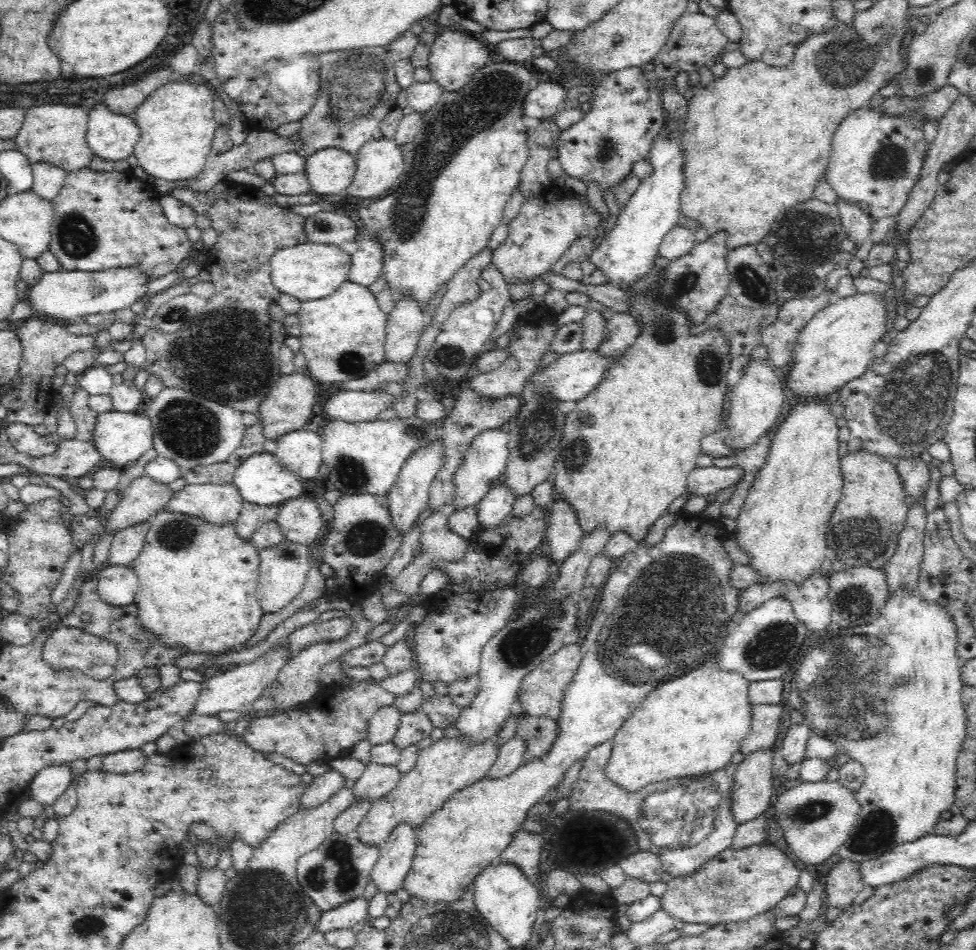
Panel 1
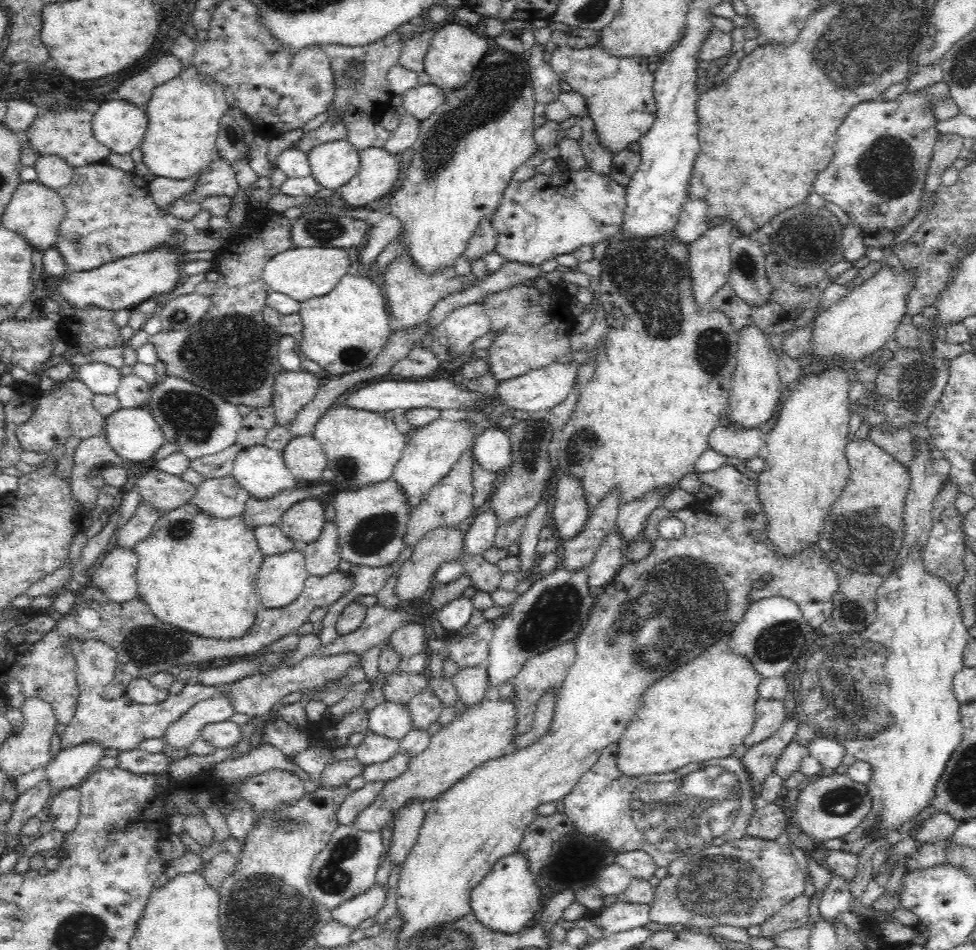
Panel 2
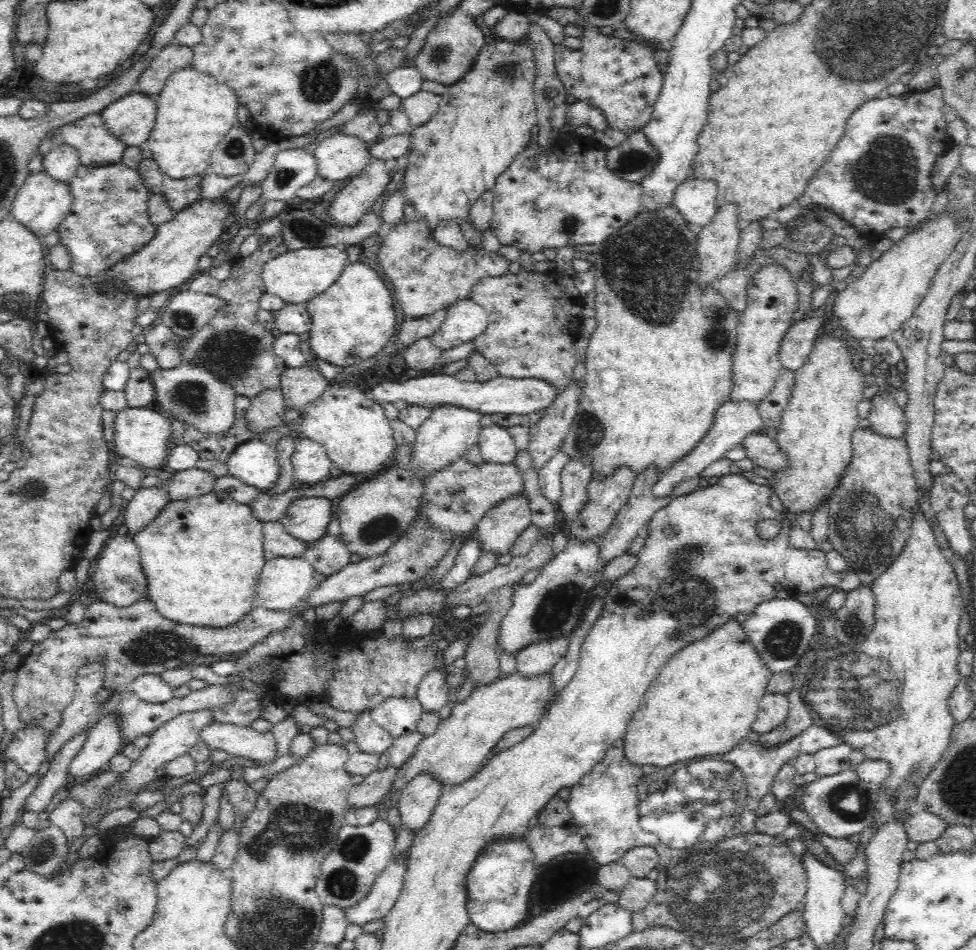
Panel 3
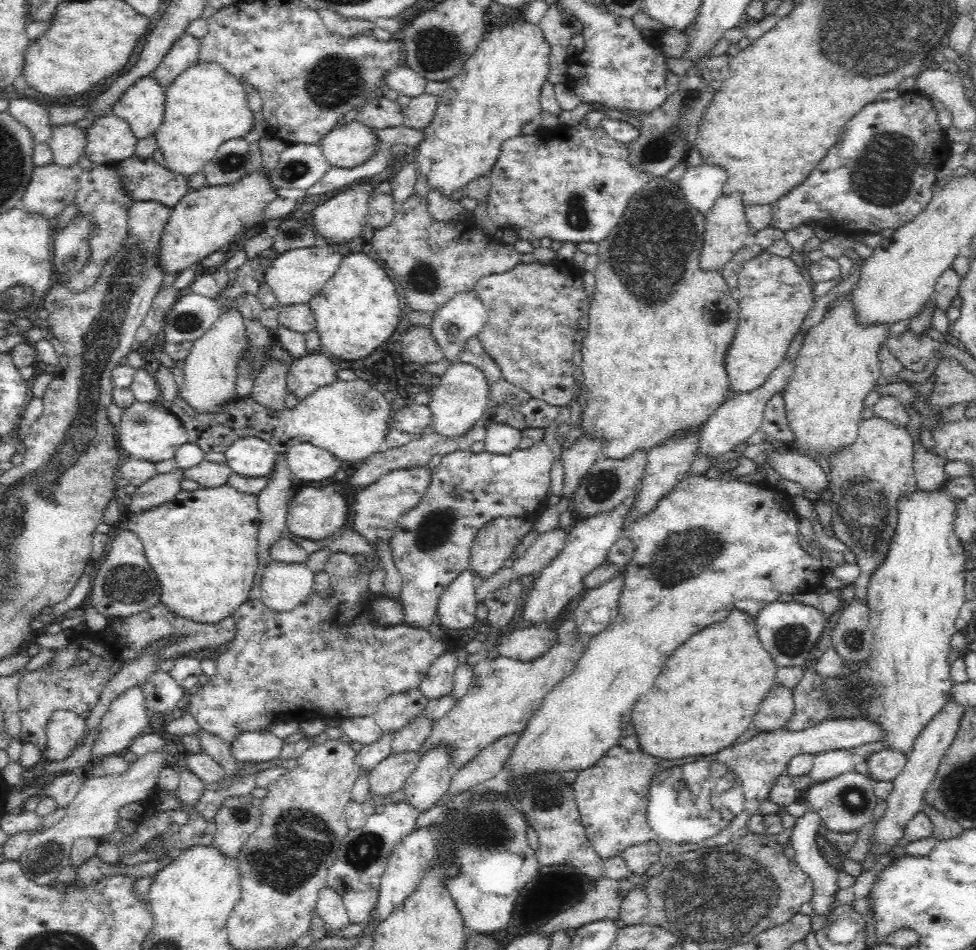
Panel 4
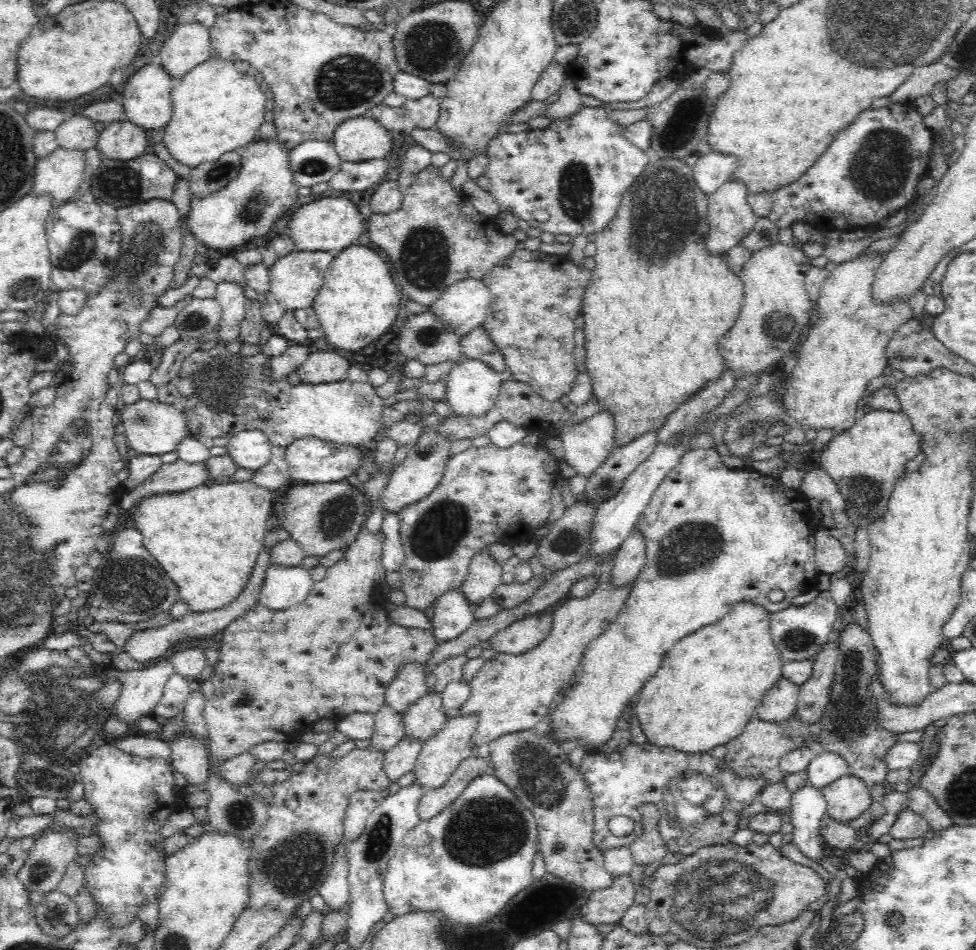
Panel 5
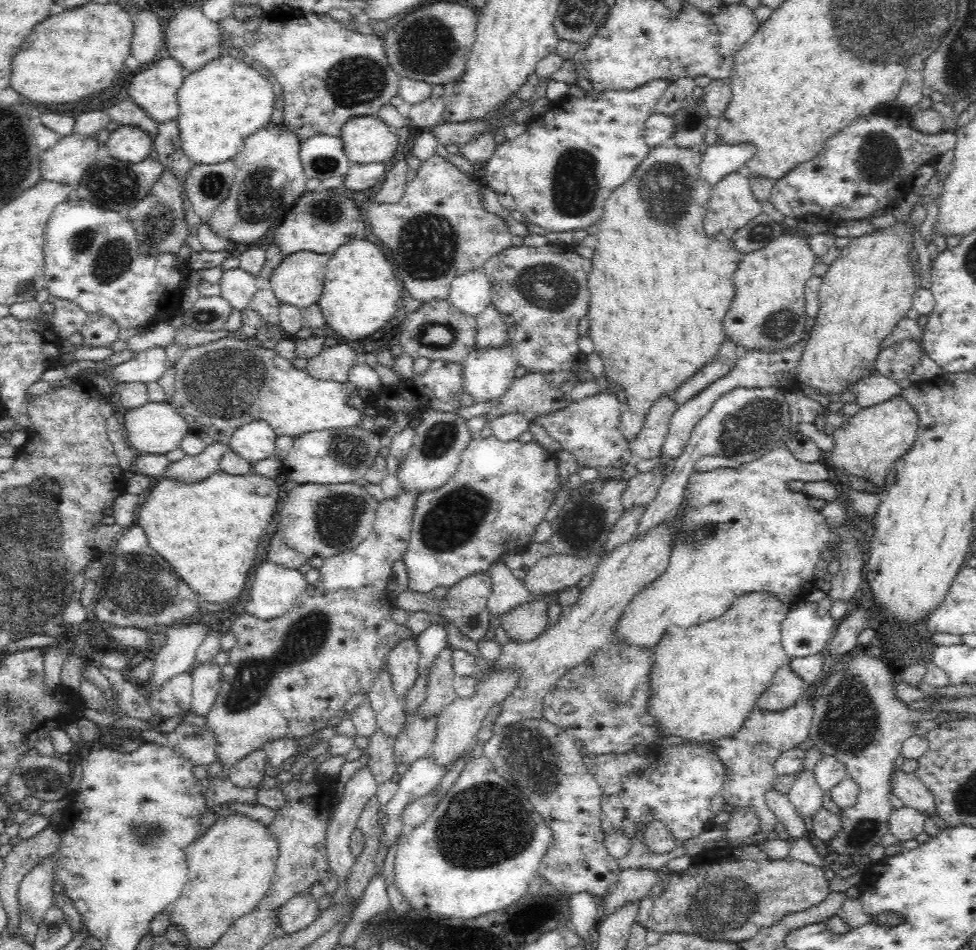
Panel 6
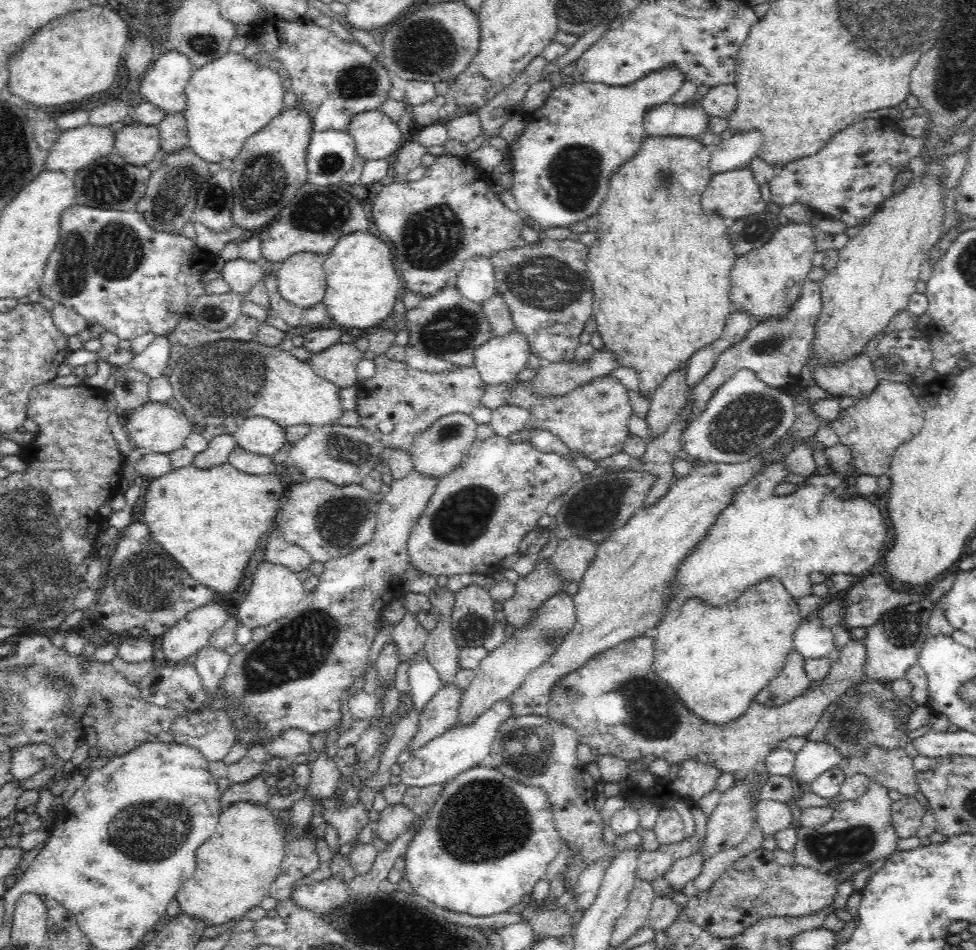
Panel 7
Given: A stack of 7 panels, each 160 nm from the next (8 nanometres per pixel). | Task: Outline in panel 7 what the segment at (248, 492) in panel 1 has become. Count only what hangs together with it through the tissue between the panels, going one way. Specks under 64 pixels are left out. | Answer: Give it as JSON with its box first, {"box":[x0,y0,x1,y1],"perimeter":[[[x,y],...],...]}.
{"box":[233,416,287,456],"perimeter":[[[264,416],[247,418],[233,434],[237,446],[248,452],[274,456],[287,442],[285,428]]]}

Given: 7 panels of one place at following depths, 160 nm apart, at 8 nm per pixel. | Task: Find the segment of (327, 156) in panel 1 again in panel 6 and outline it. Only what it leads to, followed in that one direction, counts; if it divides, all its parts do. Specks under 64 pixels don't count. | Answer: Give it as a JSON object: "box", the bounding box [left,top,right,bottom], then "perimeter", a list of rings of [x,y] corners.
{"box":[341,115,399,164],"perimeter":[[[376,115],[354,116],[344,124],[341,140],[350,163],[372,164],[392,161],[399,138]]]}

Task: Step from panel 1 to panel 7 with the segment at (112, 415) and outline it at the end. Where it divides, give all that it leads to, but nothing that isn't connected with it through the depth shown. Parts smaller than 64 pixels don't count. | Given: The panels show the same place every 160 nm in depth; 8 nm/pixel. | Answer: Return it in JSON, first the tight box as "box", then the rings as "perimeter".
{"box":[123,402,193,454],"perimeter":[[[147,402],[144,406],[131,409],[123,416],[124,430],[134,447],[142,451],[170,454],[182,448],[186,437],[193,432],[192,423],[184,413],[180,413],[168,404]]]}

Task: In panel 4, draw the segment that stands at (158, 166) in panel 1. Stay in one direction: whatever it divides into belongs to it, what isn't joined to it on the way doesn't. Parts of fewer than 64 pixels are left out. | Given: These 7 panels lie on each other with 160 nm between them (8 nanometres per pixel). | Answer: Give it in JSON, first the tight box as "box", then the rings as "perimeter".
{"box":[156,61,254,177],"perimeter":[[[200,61],[182,72],[172,84],[165,88],[166,102],[162,125],[158,128],[156,141],[164,154],[165,167],[185,177],[196,174],[202,166],[212,160],[217,148],[230,140],[242,140],[254,128],[254,112],[249,106],[249,96],[239,79],[234,79],[224,67],[216,62]]]}

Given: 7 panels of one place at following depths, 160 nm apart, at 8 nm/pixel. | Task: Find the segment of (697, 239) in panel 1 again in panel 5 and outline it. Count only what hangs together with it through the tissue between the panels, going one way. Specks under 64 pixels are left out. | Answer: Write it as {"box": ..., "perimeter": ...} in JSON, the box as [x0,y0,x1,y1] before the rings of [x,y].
{"box":[692,151,739,196],"perimeter":[[[710,151],[702,155],[692,166],[693,179],[701,192],[710,196],[730,180],[739,164],[739,156]]]}

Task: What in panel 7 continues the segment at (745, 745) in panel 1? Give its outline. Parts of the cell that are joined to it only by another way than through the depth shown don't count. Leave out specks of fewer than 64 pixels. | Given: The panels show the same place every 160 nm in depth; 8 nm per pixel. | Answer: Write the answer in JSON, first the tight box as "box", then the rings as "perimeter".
{"box":[754,649,810,707],"perimeter":[[[794,649],[788,655],[782,672],[758,692],[754,699],[764,706],[778,707],[802,695],[810,684],[806,675],[805,659]]]}

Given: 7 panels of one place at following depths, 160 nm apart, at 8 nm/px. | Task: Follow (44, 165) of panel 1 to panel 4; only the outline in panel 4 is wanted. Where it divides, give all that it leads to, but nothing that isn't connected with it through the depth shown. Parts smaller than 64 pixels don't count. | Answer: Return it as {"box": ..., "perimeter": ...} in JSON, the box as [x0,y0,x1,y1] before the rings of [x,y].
{"box":[49,123,88,166],"perimeter":[[[71,123],[55,126],[49,142],[53,150],[53,162],[60,166],[72,166],[84,156],[88,139],[86,130]]]}

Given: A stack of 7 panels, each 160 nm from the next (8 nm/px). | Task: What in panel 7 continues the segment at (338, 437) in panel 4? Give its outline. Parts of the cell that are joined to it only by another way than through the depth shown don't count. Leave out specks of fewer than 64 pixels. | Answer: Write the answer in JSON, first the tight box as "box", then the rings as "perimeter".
{"box":[168,340,343,441],"perimeter":[[[218,340],[200,349],[190,349],[179,358],[179,363],[168,377],[173,386],[173,397],[182,404],[183,413],[192,423],[193,432],[201,434],[208,441],[220,433],[233,435],[252,416],[264,416],[282,428],[296,424],[319,428],[330,425],[343,412],[338,399],[339,388],[333,382],[320,378],[308,361],[300,361],[290,351],[264,346],[256,340]]]}

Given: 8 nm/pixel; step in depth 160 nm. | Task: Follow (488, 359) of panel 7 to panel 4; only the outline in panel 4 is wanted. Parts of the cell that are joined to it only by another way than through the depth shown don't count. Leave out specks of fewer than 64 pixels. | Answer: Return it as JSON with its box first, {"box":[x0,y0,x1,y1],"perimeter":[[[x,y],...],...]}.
{"box":[427,361,490,438],"perimeter":[[[462,361],[450,365],[448,370],[439,376],[439,383],[427,404],[431,410],[433,430],[442,436],[454,438],[472,428],[484,416],[490,404],[489,386],[484,373],[477,366]]]}

